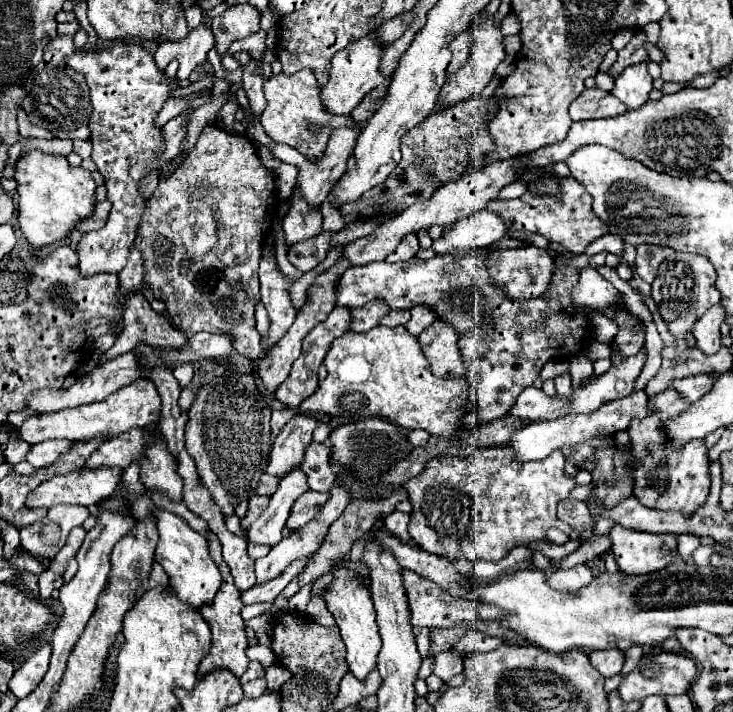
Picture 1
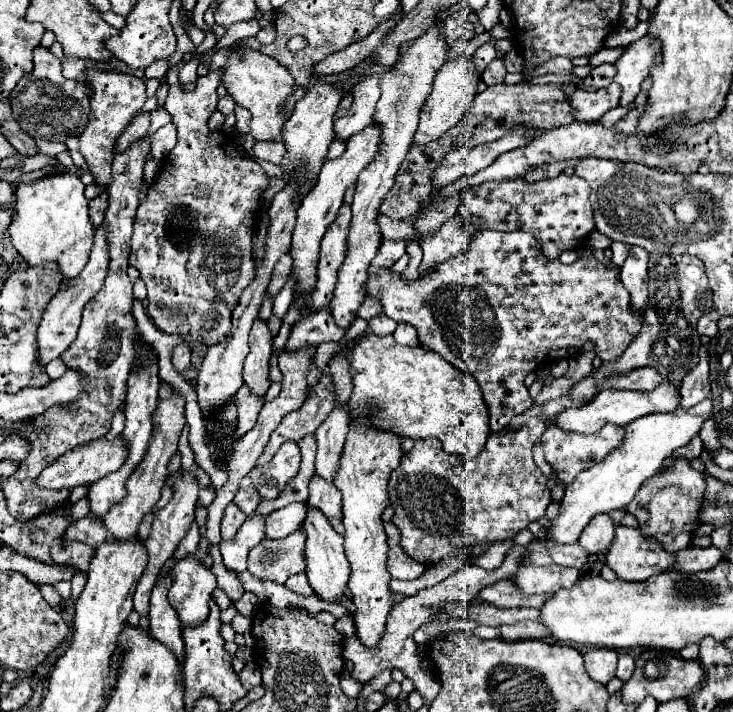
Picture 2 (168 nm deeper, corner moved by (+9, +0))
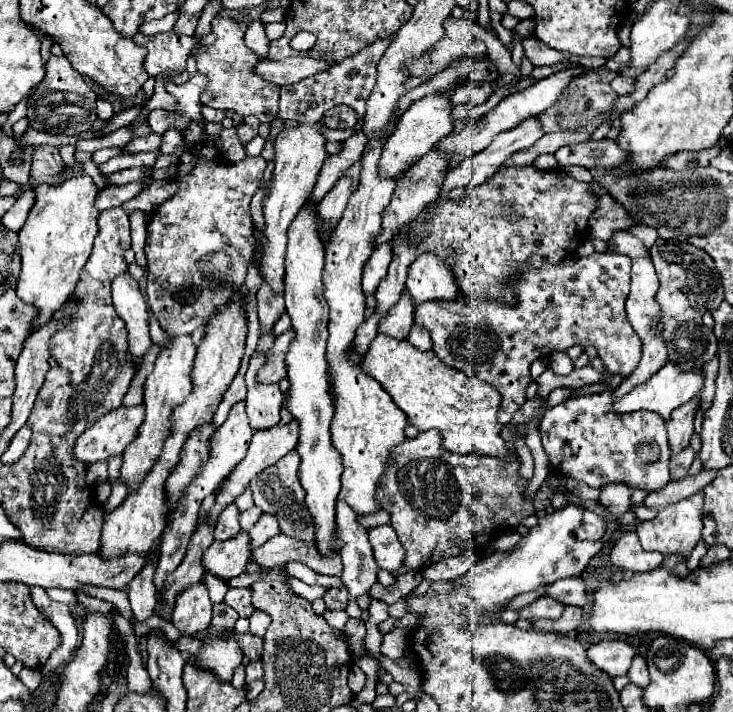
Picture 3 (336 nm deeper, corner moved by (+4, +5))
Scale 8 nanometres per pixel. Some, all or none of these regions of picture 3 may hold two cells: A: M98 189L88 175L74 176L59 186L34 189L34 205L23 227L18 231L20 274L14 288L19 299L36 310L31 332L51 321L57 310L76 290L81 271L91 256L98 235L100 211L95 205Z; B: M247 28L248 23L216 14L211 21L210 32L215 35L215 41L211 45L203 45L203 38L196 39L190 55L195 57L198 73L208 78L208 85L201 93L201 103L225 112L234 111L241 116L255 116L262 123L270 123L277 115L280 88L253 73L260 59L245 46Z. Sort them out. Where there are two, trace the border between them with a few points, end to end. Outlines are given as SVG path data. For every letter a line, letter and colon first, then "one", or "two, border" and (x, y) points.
A: one
B: one

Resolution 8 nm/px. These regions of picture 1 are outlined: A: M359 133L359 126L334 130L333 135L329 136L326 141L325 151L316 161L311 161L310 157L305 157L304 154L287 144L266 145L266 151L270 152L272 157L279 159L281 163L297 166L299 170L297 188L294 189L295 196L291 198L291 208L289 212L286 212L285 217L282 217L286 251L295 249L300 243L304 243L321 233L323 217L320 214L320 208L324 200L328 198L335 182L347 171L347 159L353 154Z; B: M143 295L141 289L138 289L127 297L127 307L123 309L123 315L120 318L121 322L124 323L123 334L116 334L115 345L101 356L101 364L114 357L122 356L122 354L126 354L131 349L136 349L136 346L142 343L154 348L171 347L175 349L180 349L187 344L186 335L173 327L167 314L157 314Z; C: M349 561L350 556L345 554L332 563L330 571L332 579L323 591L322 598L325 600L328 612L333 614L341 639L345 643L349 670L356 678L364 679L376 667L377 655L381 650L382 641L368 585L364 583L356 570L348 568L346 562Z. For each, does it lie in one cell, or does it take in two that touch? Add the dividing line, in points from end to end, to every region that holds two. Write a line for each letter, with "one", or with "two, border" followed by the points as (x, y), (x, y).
A: two, border (297, 188), (296, 195), (299, 198), (302, 198), (310, 206), (319, 209)
B: one
C: one

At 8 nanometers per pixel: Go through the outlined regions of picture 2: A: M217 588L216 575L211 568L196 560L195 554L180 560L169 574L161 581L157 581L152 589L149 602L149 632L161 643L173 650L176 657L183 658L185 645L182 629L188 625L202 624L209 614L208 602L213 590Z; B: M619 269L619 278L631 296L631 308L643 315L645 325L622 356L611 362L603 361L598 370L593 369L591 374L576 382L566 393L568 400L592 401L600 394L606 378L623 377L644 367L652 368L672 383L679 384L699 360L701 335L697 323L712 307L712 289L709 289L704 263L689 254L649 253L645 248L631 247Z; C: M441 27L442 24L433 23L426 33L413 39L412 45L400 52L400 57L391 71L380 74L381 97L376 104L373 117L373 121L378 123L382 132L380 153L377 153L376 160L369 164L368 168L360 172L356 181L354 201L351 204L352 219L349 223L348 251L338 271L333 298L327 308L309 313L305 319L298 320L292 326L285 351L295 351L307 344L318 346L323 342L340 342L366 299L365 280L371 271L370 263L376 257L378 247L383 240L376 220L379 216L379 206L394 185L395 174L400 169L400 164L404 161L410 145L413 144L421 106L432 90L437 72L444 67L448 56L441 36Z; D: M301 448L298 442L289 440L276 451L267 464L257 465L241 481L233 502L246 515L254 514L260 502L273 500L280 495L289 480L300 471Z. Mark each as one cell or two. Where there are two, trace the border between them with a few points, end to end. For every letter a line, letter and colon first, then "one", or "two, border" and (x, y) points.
A: two, border (169, 573), (170, 585), (166, 596), (169, 605), (183, 626)
B: two, border (649, 253), (646, 282), (648, 296), (643, 314)
C: two, border (328, 306), (329, 311), (333, 315), (333, 320), (341, 327), (348, 327)
D: two, border (247, 476), (251, 479), (253, 487), (263, 498)

